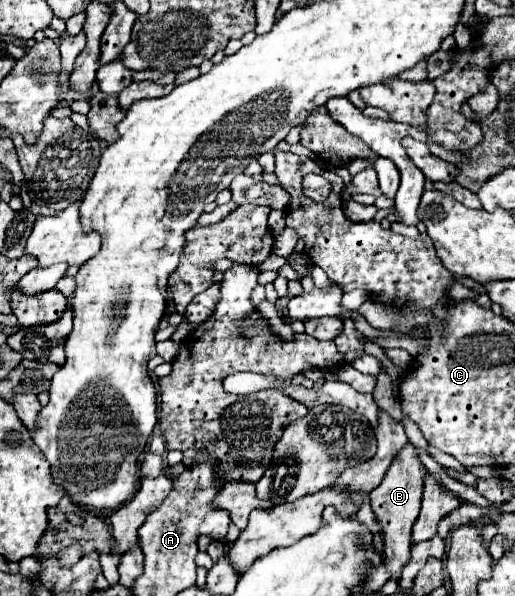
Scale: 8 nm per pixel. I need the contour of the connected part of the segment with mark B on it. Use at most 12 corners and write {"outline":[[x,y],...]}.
{"outline":[[406,443],[370,493],[384,525],[384,567],[400,577],[410,563],[422,473]]}

